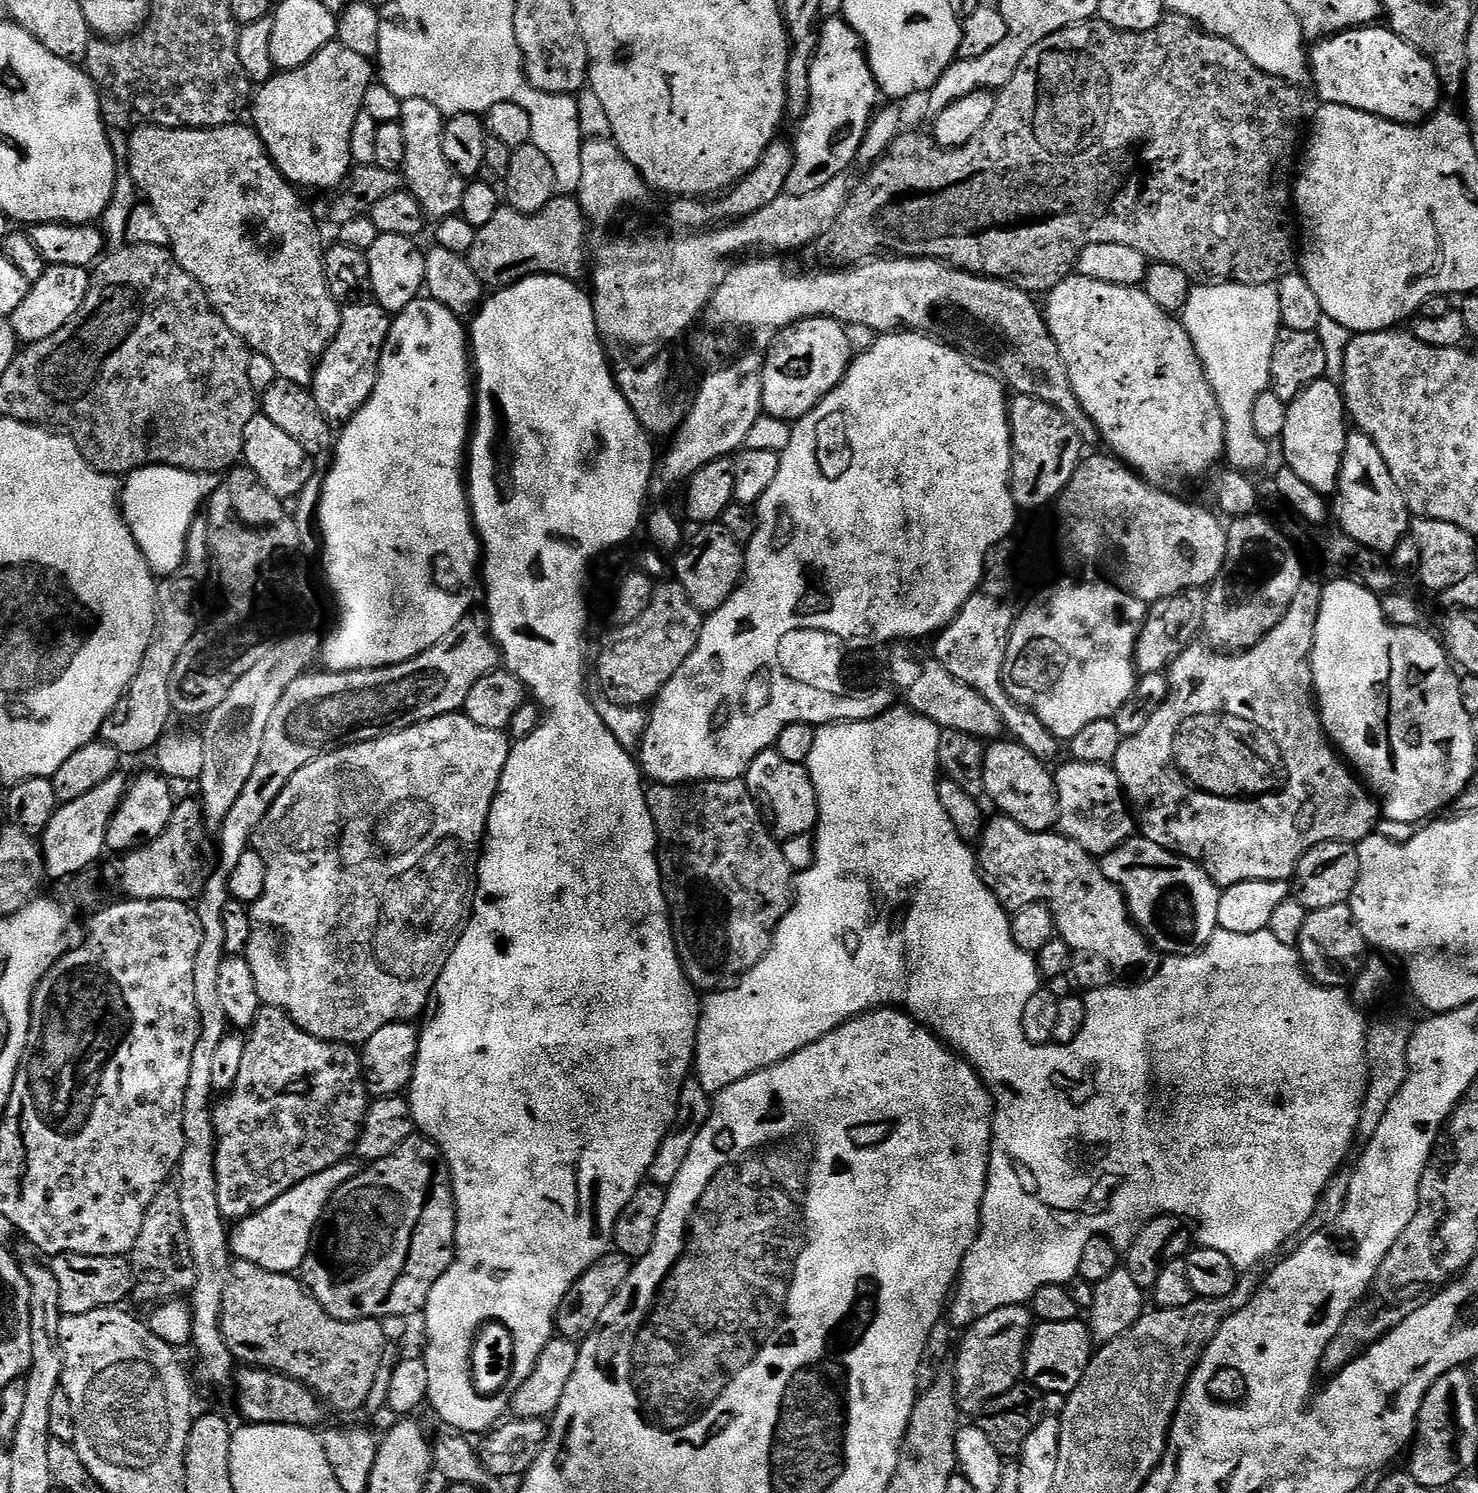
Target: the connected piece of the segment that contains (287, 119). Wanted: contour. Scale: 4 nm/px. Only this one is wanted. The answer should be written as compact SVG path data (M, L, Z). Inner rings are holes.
M333 42L318 50L318 54L314 54L314 58L310 58L310 62L304 66L289 72L277 71L272 79L255 89L254 103L251 105L252 116L256 119L254 127L266 146L268 156L289 184L300 190L339 189L347 181L354 164L350 154L350 130L354 130L354 118L358 118L362 111L366 90L373 82L373 61L362 54L354 54L354 50L348 50L339 42Z

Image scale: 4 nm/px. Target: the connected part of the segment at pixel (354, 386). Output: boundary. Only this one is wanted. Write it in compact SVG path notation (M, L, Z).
M368 302L349 303L341 311L338 332L334 334L328 349L322 354L320 364L312 376L310 391L313 398L318 402L318 410L322 410L324 417L333 422L347 422L351 420L352 415L368 401L376 381L376 371L380 365L382 346L386 342L386 334L392 325L392 316L385 312L377 303L364 303Z

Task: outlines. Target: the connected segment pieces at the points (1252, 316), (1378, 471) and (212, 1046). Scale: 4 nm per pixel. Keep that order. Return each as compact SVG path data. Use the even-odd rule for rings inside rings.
M1200 282L1190 290L1190 298L1186 298L1186 306L1182 313L1182 323L1186 334L1190 334L1190 338L1194 342L1194 350L1198 354L1198 358L1204 367L1206 378L1210 382L1210 386L1214 390L1214 398L1218 398L1218 406L1222 410L1222 418L1224 419L1224 451L1226 460L1229 460L1233 469L1239 470L1245 474L1255 473L1255 468L1260 468L1268 460L1269 445L1258 434L1258 430L1254 430L1254 402L1258 400L1258 394L1269 391L1272 379L1270 378L1270 354L1274 354L1274 338L1280 333L1280 311L1278 310L1278 294L1276 293L1276 284L1238 284L1235 282Z
M1359 430L1348 433L1340 479L1336 481L1334 493L1334 520L1335 516L1343 535L1381 554L1391 554L1400 539L1410 532L1406 498L1402 490L1398 490L1398 482L1394 482L1382 454L1378 454L1378 446Z
M469 614L446 634L434 646L430 646L422 654L410 658L401 664L387 664L384 668L356 668L353 672L309 671L291 682L278 704L270 714L266 730L262 737L261 753L258 762L251 771L242 794L234 802L230 814L226 814L226 822L218 830L220 836L220 865L212 877L205 879L202 891L195 901L194 907L198 914L198 922L202 922L202 947L198 949L198 958L194 961L194 1002L198 1002L198 1018L200 1033L198 1043L194 1046L194 1054L190 1057L190 1078L186 1082L186 1102L182 1102L182 1130L184 1131L184 1149L178 1165L178 1179L174 1187L182 1202L182 1220L186 1222L186 1236L190 1238L190 1254L194 1254L196 1281L190 1293L192 1306L192 1338L191 1347L196 1347L196 1356L200 1359L200 1368L204 1376L212 1384L231 1385L234 1380L234 1357L220 1329L222 1318L222 1298L226 1294L226 1286L232 1277L232 1245L230 1243L230 1228L218 1206L218 1182L216 1181L216 1127L212 1121L214 1107L214 1077L212 1062L222 1038L229 1035L230 1025L226 1018L226 1009L222 1007L218 991L220 967L225 958L226 929L222 926L222 910L226 910L229 900L228 879L230 870L238 863L238 858L249 851L250 841L257 835L263 825L270 806L282 794L288 779L302 766L314 762L319 756L328 752L336 752L339 748L349 748L351 744L361 744L382 738L391 732L414 726L423 720L450 716L459 713L466 702L466 694L470 694L470 686L487 672L497 671L502 664L502 653L495 640L492 639L490 625L487 619L475 620L475 615Z

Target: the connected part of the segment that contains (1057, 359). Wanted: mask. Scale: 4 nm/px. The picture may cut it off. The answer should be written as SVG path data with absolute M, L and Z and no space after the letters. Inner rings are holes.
M756 254L736 262L741 264L733 263L725 271L724 280L708 301L706 317L712 323L709 325L733 324L736 328L779 330L797 324L799 320L809 320L812 316L829 316L831 320L839 320L845 326L870 326L878 334L897 330L922 332L959 348L969 357L985 356L997 368L993 369L1013 393L1038 398L1054 406L1066 414L1069 422L1080 431L1081 441L1085 445L1097 442L1096 423L1082 410L1074 394L1074 386L1070 386L1066 362L1062 362L1062 354L1048 329L1045 313L1041 305L1039 308L1032 301L1035 299L1029 293L1004 280L975 276L973 272L963 272L945 260L927 260L925 256L873 258L851 266L833 267L833 272L795 272L790 265L783 264L779 259L783 260L776 254Z

